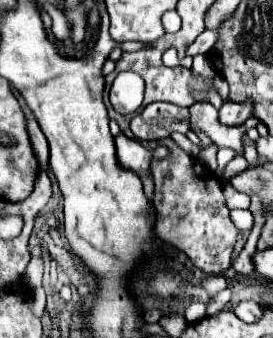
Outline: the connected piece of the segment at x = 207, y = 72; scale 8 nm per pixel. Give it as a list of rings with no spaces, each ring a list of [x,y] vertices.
[[[199,54],[199,56],[193,58],[193,66],[191,68],[193,68],[195,74],[203,74],[207,78],[213,78],[217,74],[215,68],[213,68],[213,64],[211,64],[211,60],[207,56],[203,56],[203,54]]]

